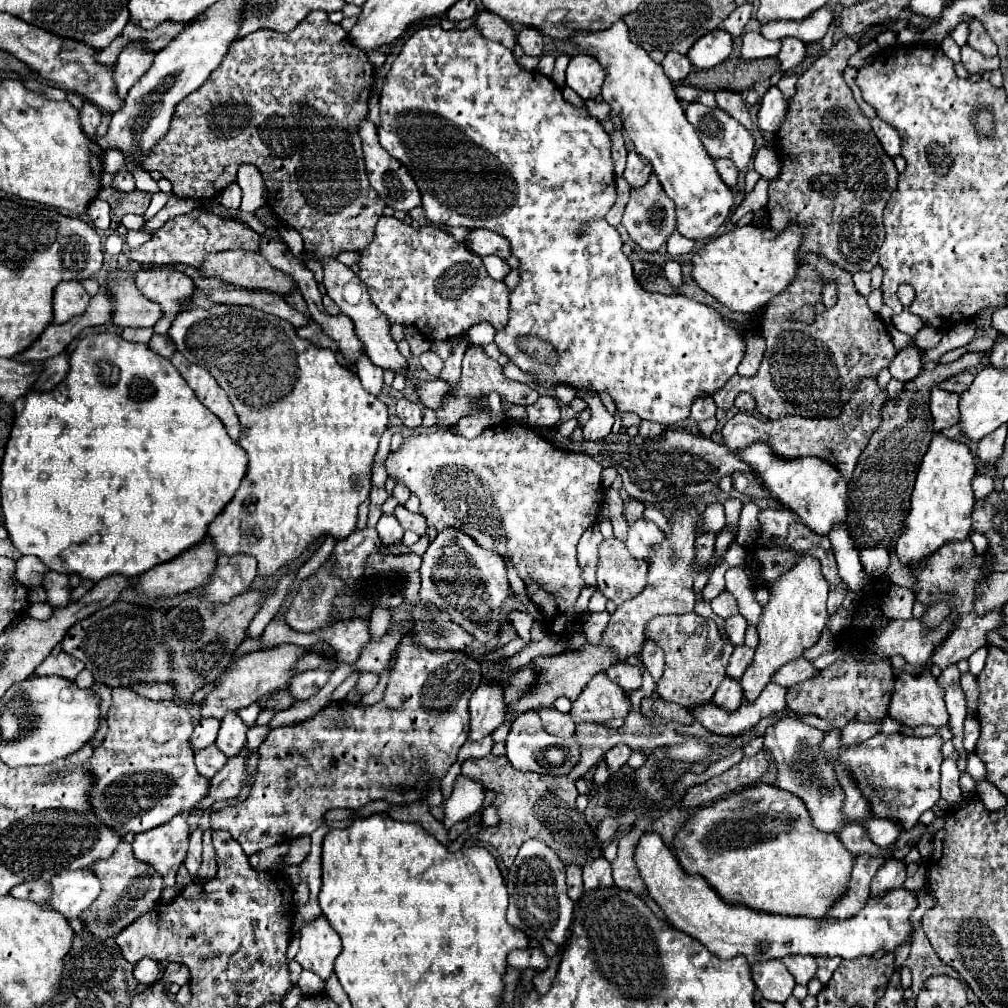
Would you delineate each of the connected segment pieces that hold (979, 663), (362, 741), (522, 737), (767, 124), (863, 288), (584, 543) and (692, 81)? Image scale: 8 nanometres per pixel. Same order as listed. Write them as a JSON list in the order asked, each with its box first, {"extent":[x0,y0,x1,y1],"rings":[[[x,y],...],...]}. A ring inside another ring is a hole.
[{"extent":[969,647,987,675],"rings":[[[979,647],[971,657],[969,657],[969,671],[973,675],[979,675],[983,671],[983,665],[987,661],[987,647]]]},{"extent":[211,633,483,855],"rings":[[[407,633],[397,645],[395,665],[389,673],[389,683],[381,701],[369,707],[339,705],[331,701],[315,717],[289,727],[273,729],[259,745],[257,777],[245,801],[211,813],[213,831],[229,831],[241,843],[245,855],[259,853],[277,843],[289,843],[295,837],[311,835],[331,809],[359,809],[375,799],[385,799],[393,805],[419,801],[429,787],[431,777],[443,777],[455,763],[457,751],[467,741],[469,733],[469,697],[481,683],[483,673],[477,659],[451,651],[429,651]]]},{"extent":[505,711,581,777],"rings":[[[525,711],[515,719],[505,745],[507,745],[507,759],[515,769],[545,773],[553,777],[571,773],[571,769],[579,763],[579,757],[581,757],[581,747],[577,743],[577,737],[575,737],[575,743],[567,743],[565,739],[547,733],[541,725],[537,711]]]},{"extent":[757,87,787,133],"rings":[[[769,87],[765,97],[761,99],[761,109],[757,115],[759,129],[777,133],[777,129],[781,127],[781,123],[785,119],[785,113],[787,113],[787,103],[785,103],[781,91],[777,87]]]},{"extent":[853,271,873,295],"rings":[[[859,271],[853,275],[853,283],[855,283],[855,289],[861,293],[861,295],[869,295],[873,289],[871,289],[871,275],[867,271]]]},{"extent":[579,523,603,591],"rings":[[[597,523],[591,525],[579,541],[579,567],[583,573],[583,581],[585,581],[585,587],[595,587],[595,591],[597,591],[597,583],[595,583],[597,547],[601,541],[603,541],[603,535],[601,535]]]},{"extent":[683,57,781,91],"rings":[[[735,57],[719,63],[715,69],[705,69],[705,71],[693,69],[683,79],[683,83],[709,91],[717,91],[717,89],[743,91],[743,89],[751,89],[753,83],[757,81],[769,79],[779,69],[781,63],[777,57],[769,57],[763,61],[739,61],[739,57]]]}]

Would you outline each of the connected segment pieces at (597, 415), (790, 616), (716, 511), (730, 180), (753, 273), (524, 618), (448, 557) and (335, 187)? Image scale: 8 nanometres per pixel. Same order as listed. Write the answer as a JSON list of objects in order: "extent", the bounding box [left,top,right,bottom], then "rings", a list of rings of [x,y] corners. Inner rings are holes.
[{"extent":[577,389,613,439],"rings":[[[577,389],[577,397],[581,397],[589,405],[589,409],[593,411],[591,419],[583,425],[583,437],[585,439],[603,439],[603,437],[607,437],[611,433],[611,427],[613,427],[613,415],[605,409],[599,395]]]},{"extent":[741,557,829,701],"rings":[[[799,557],[799,561],[795,561],[795,565],[787,569],[787,573],[781,573],[775,579],[775,585],[771,585],[769,589],[769,601],[767,605],[763,605],[761,621],[757,625],[759,645],[755,649],[753,663],[741,677],[741,687],[747,701],[755,701],[759,697],[771,675],[781,665],[801,657],[803,649],[817,643],[827,623],[827,593],[829,585],[815,557]]]},{"extent":[701,503,725,533],"rings":[[[711,503],[701,513],[701,533],[719,533],[725,527],[725,511],[721,503]]]},{"extent":[713,159,739,187],"rings":[[[713,159],[713,163],[715,163],[715,169],[721,175],[721,179],[729,187],[733,187],[737,183],[737,175],[739,175],[739,171],[735,169],[735,165],[731,161],[727,161],[727,159]]]},{"extent":[693,225,803,311],"rings":[[[743,225],[733,231],[709,241],[693,257],[693,279],[695,283],[713,295],[719,303],[733,311],[755,311],[775,295],[785,291],[799,271],[799,249],[803,241],[799,225],[787,225],[775,233],[771,227]]]},{"extent":[510,611,534,643],"rings":[[[516,611],[510,615],[510,619],[518,636],[529,643],[534,618],[528,614],[523,614],[523,612]]]},{"extent":[419,529,509,649],"rings":[[[441,529],[435,541],[425,551],[419,573],[421,601],[439,607],[439,611],[447,613],[451,621],[455,621],[455,625],[463,627],[481,645],[487,645],[491,649],[497,647],[499,607],[509,597],[509,579],[499,553],[483,549],[461,529]]]},{"extent":[141,11,385,257],"rings":[[[311,11],[289,33],[255,31],[233,41],[209,81],[175,107],[167,137],[155,145],[141,167],[149,173],[159,171],[171,181],[177,197],[201,199],[213,197],[229,183],[235,183],[239,165],[255,165],[269,189],[267,203],[271,211],[277,219],[299,231],[307,251],[315,249],[321,257],[361,251],[373,241],[377,219],[385,207],[367,181],[361,139],[357,135],[357,123],[367,115],[373,75],[375,71],[367,53],[351,45],[341,25],[331,23],[323,11]]]}]

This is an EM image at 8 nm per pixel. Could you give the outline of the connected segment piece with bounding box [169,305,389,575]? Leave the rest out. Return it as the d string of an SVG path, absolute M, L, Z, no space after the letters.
M211 305L211 309L187 309L187 311L179 313L177 319L173 321L173 325L169 329L169 337L175 341L175 347L179 353L183 353L191 363L201 363L217 379L217 383L227 391L231 403L235 405L239 421L241 421L239 445L245 449L245 453L249 457L249 465L247 465L247 473L245 473L235 497L225 505L223 513L219 513L219 517L215 517L215 523L211 523L207 529L209 537L215 543L217 553L219 555L223 555L223 553L253 555L259 561L259 573L271 575L271 573L279 571L281 565L297 559L303 553L303 549L317 537L333 535L335 539L343 539L351 531L355 531L357 509L367 499L369 489L371 489L371 461L377 453L379 439L389 421L387 405L377 395L371 395L363 389L357 373L343 367L331 349L321 349L321 347L311 345L311 341L307 341L307 339L299 339L295 333L295 327L289 321L283 321L283 319L263 313L259 309L251 309L247 305Z

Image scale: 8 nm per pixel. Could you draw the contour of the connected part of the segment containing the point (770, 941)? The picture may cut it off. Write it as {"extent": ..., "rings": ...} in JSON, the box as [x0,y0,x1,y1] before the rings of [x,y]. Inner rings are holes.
{"extent":[633,831,917,965],"rings":[[[655,831],[643,833],[639,837],[633,859],[641,873],[641,879],[647,885],[647,893],[665,913],[665,919],[675,929],[697,937],[719,959],[733,959],[737,955],[743,955],[749,965],[769,959],[781,959],[787,955],[857,959],[863,955],[873,955],[879,949],[893,951],[913,931],[909,917],[917,905],[917,899],[911,891],[905,889],[887,891],[877,897],[871,895],[865,907],[849,919],[771,915],[755,911],[741,903],[727,903],[701,875],[685,873],[677,857],[669,851],[669,847]]]}

